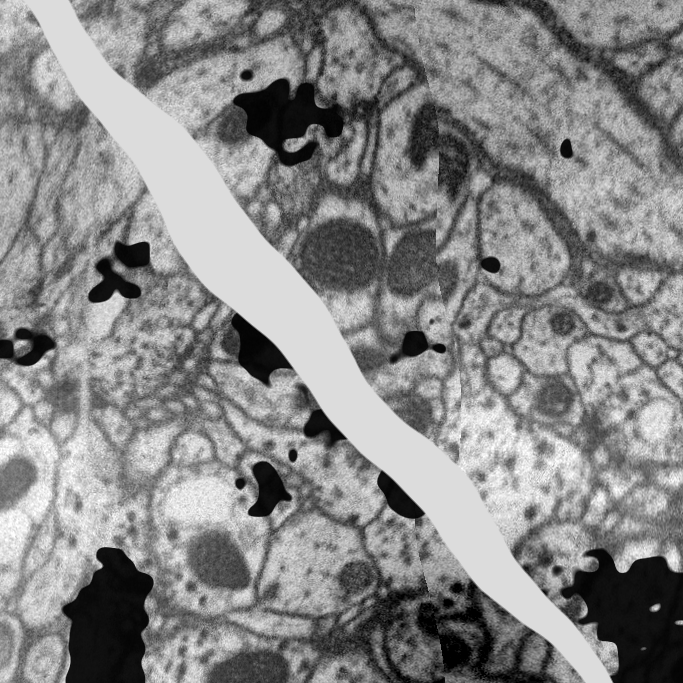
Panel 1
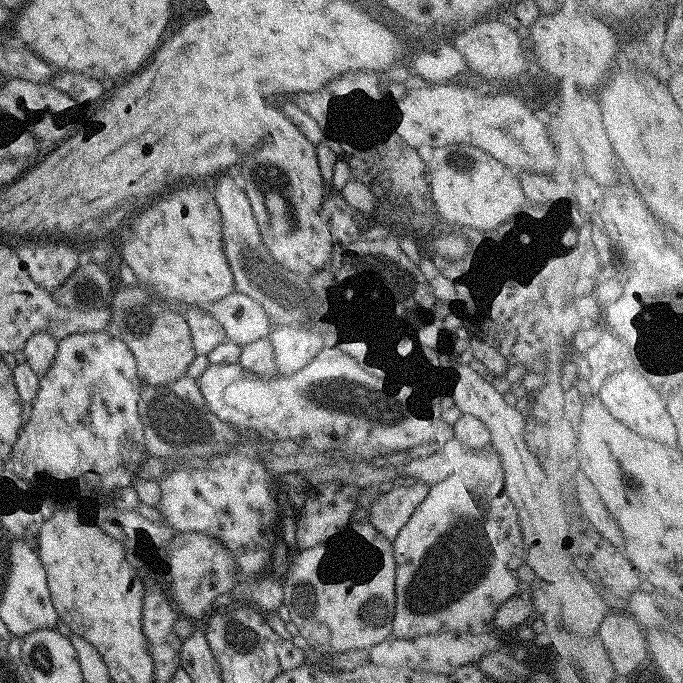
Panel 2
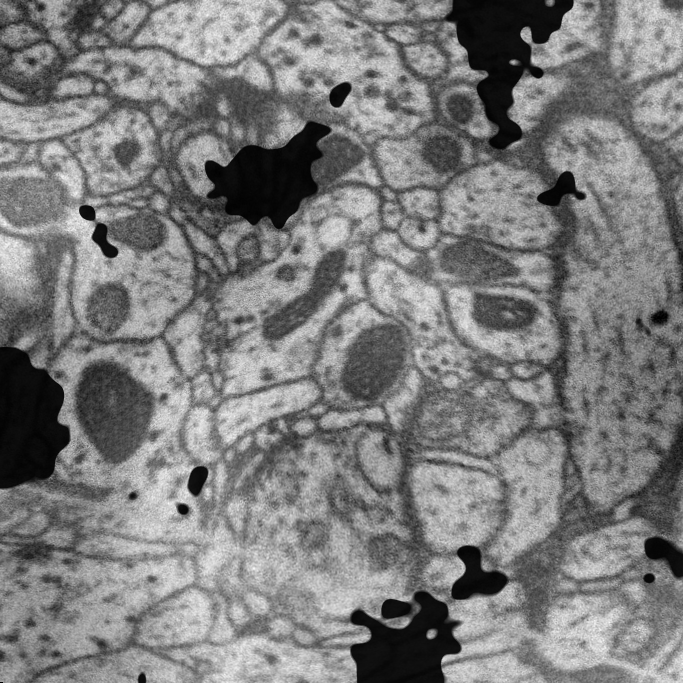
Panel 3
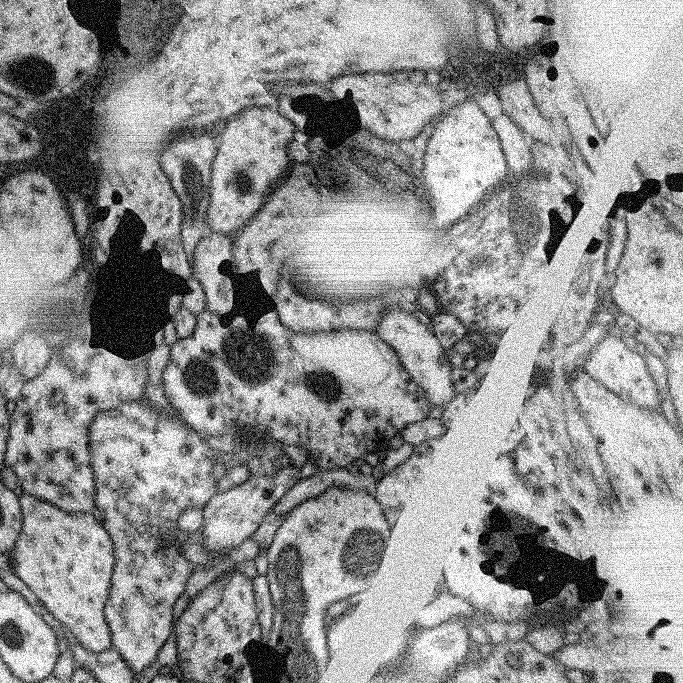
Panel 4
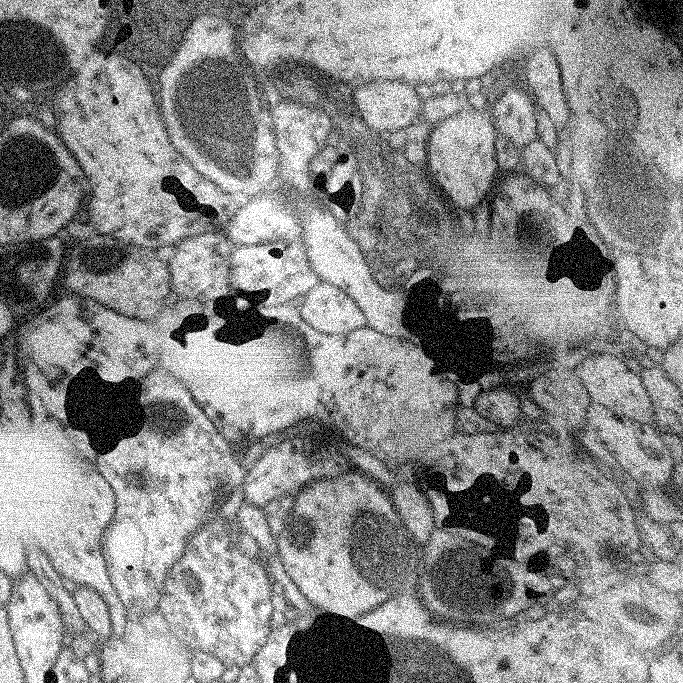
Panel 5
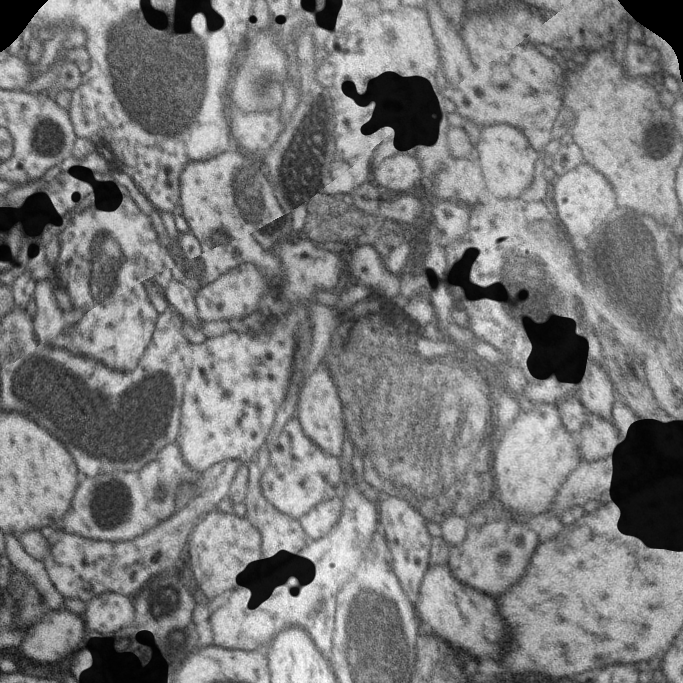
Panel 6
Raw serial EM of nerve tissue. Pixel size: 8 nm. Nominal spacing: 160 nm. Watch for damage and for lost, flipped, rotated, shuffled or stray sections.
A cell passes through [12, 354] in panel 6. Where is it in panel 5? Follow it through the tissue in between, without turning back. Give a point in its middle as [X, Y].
[95, 613]

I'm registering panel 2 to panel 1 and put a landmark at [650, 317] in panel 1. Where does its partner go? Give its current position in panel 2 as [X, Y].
[36, 317]

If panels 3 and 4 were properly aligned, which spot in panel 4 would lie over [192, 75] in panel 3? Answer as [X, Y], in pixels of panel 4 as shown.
[128, 580]

